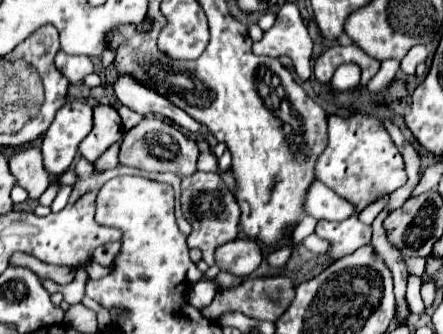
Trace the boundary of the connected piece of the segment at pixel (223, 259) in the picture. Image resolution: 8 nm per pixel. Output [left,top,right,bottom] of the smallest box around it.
[215,239,263,277]

